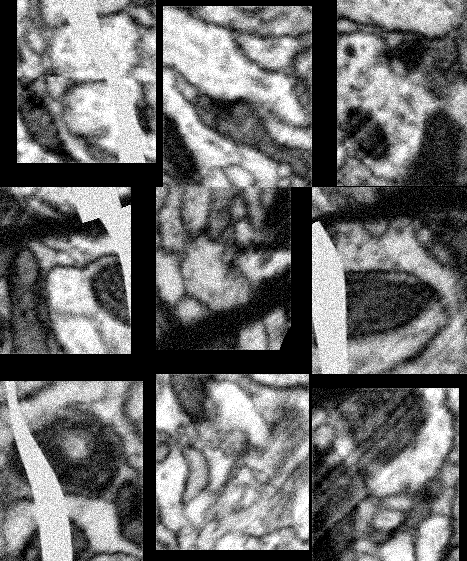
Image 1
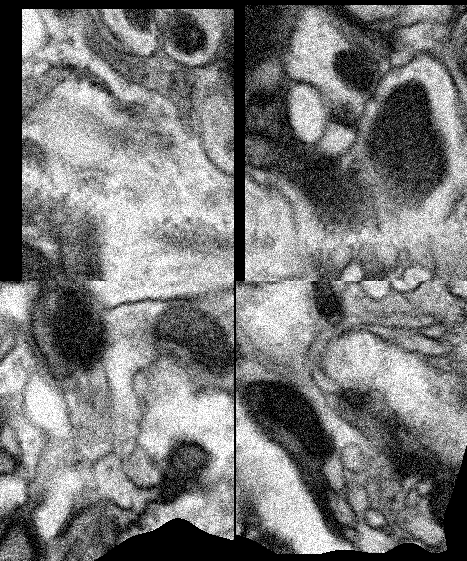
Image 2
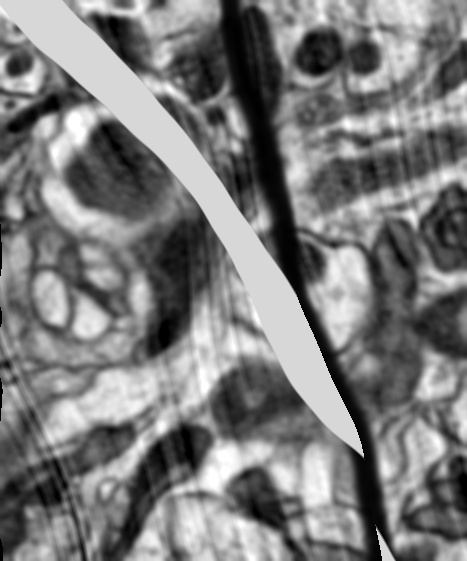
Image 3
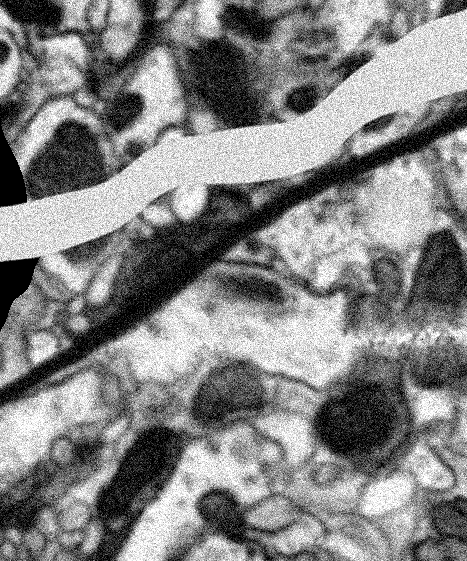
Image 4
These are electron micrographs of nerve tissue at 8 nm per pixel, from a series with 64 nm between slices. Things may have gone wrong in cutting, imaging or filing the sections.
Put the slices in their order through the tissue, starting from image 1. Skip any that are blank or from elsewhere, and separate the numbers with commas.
1, 3, 2, 4

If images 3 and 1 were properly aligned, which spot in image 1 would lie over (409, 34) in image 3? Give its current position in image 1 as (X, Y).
(92, 76)

